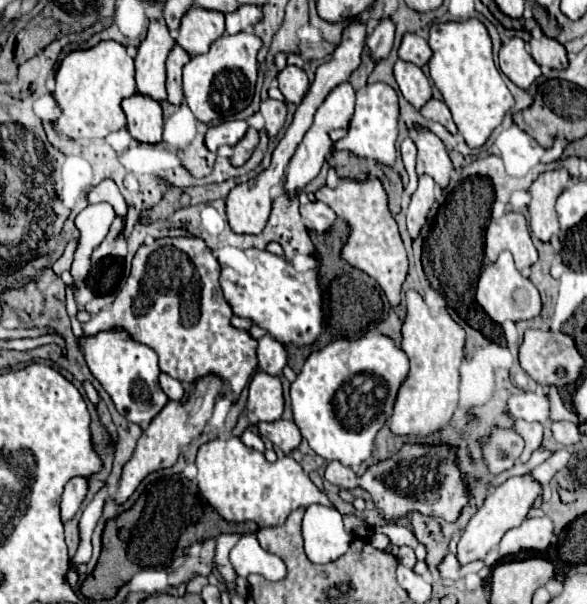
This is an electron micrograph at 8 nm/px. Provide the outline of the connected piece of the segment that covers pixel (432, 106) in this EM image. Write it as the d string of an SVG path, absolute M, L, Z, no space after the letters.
M430 99L430 101L420 109L420 113L422 113L426 119L438 121L438 123L442 123L442 125L448 125L448 121L452 119L450 109L446 107L446 103L444 103L444 101L438 101L438 99Z

